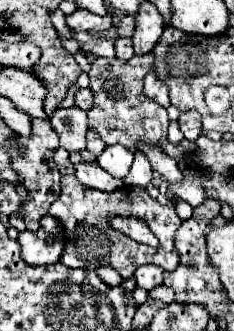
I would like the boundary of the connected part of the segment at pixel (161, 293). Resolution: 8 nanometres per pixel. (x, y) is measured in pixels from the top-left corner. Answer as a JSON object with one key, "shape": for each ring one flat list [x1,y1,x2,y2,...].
{"shape":[[166,286,152,288,152,290,148,292,148,296,150,296,150,298,156,298,156,300,162,300,162,302,166,302,166,304,170,304,170,302,174,300,174,292,170,292]]}

